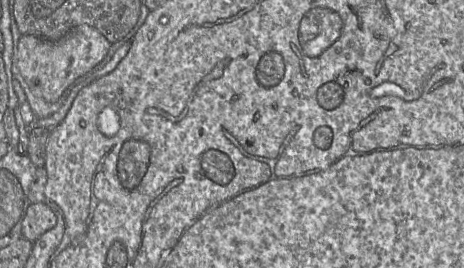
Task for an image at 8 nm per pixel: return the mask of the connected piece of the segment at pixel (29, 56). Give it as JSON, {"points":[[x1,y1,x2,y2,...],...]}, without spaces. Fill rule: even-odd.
{"points":[[80,25,57,41,21,35,17,49,17,68,36,97,47,102,64,102,68,88,107,56,111,43,96,29]]}

